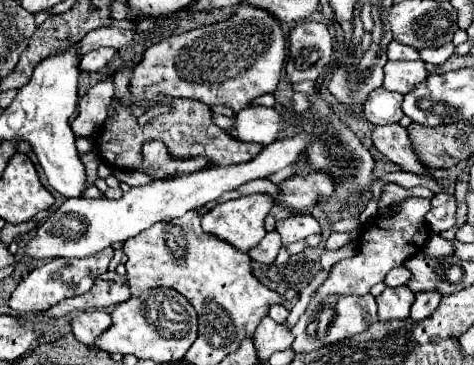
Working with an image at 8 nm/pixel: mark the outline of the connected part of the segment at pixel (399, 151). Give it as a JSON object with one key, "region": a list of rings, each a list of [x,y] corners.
{"region":[[[385,124],[385,126],[375,126],[371,140],[375,148],[387,156],[391,162],[399,164],[401,170],[419,174],[419,176],[429,176],[427,168],[419,162],[419,158],[411,150],[411,142],[407,138],[407,130],[399,124]]]}

